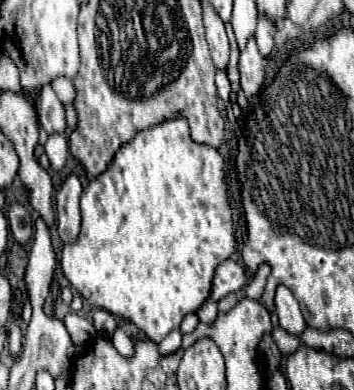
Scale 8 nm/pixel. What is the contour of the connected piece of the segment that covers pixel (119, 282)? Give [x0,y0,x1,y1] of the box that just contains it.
[62,114,234,342]

